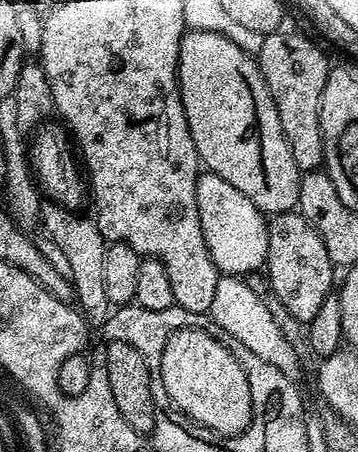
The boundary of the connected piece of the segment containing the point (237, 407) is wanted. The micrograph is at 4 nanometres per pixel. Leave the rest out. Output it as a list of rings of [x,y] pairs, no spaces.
[[[191,328],[185,330],[179,330],[176,332],[171,339],[167,340],[164,350],[159,354],[159,372],[157,368],[157,374],[161,376],[159,379],[160,385],[163,387],[164,395],[174,403],[172,404],[178,411],[186,415],[190,420],[205,425],[207,429],[213,430],[215,433],[223,436],[235,436],[242,433],[254,420],[254,412],[252,410],[252,392],[249,386],[248,376],[245,374],[244,370],[241,368],[240,363],[237,362],[237,358],[234,358],[231,351],[226,350],[225,347],[221,346],[215,338],[213,338],[208,332],[204,331],[202,328]]]

